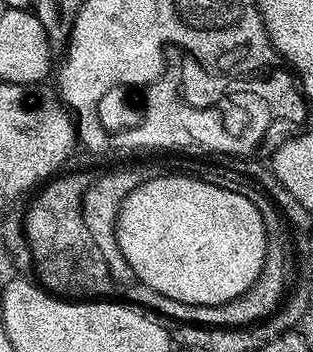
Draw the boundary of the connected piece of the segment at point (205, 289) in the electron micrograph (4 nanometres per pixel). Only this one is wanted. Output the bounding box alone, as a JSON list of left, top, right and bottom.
[118,174,268,304]

